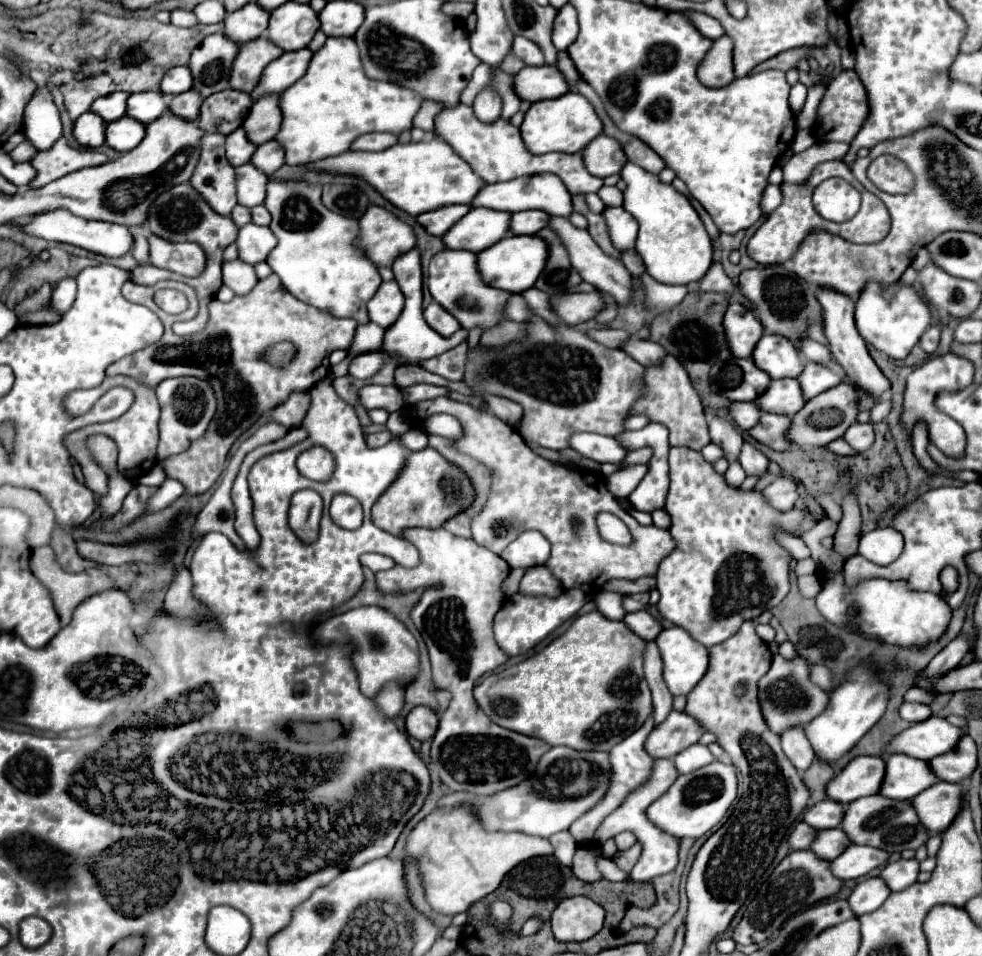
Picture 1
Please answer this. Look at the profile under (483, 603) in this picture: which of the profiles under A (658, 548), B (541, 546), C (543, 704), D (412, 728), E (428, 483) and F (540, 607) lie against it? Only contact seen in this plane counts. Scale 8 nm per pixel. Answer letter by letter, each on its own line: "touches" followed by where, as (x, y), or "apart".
A: touches (485, 547)
B: touches (505, 561)
C: touches (506, 727)
D: touches (437, 726)
E: touches (421, 527)
F: touches (493, 632)

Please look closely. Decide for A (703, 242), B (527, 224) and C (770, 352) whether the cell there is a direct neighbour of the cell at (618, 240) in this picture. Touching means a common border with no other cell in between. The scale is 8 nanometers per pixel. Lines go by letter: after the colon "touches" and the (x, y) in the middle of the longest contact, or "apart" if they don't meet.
A: touches (635, 221)
B: apart
C: apart

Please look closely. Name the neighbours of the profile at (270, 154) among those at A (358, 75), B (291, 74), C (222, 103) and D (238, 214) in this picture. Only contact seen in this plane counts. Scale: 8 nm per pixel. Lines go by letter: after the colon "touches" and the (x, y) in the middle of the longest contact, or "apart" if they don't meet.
A: touches (283, 148)
B: apart
C: apart
D: apart

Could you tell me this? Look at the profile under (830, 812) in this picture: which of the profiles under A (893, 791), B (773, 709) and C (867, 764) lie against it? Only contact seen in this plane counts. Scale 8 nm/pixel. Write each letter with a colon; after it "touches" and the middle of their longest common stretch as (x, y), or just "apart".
A: apart
B: apart
C: touches (837, 801)

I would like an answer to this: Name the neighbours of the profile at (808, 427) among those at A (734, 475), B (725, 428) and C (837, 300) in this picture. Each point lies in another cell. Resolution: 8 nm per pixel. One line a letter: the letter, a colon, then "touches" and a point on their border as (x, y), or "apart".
A: apart
B: apart
C: touches (853, 383)

